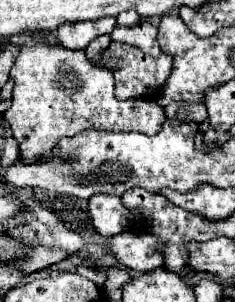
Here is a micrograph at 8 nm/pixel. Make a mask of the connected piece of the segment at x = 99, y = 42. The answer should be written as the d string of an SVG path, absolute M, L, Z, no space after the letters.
M104 35L104 37L96 37L96 39L90 41L88 47L84 49L84 51L86 51L86 57L88 57L94 65L96 65L96 63L100 65L100 63L102 63L102 55L104 55L106 49L110 47L110 41L112 41L112 39L110 39L108 35Z

